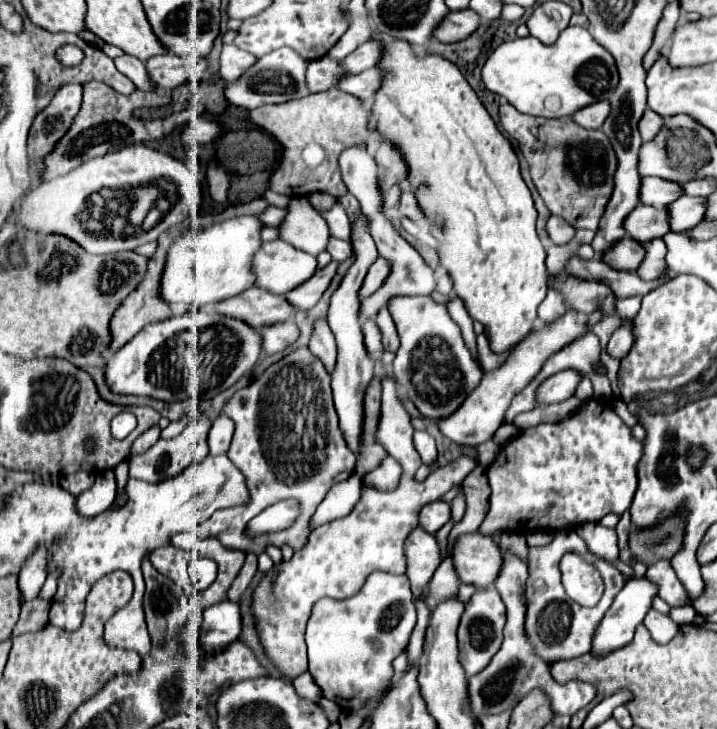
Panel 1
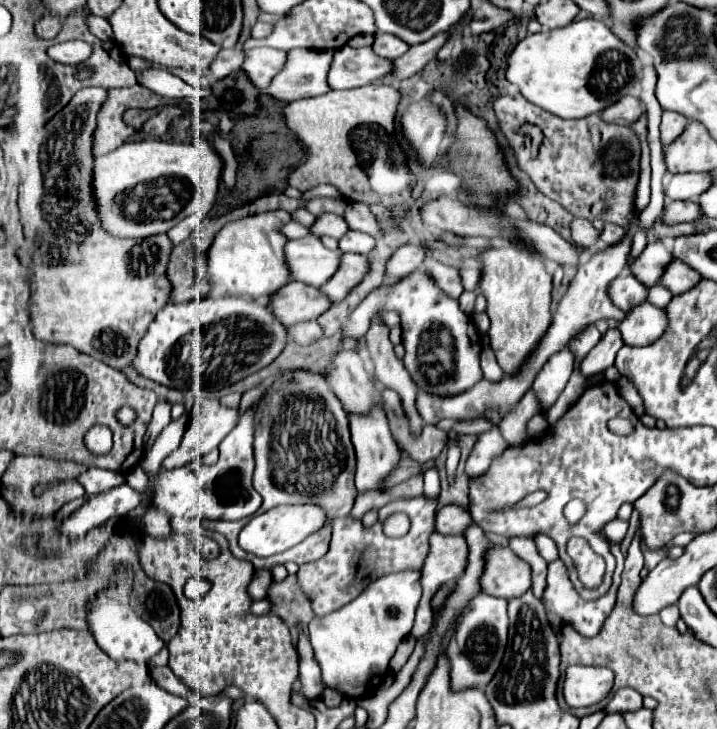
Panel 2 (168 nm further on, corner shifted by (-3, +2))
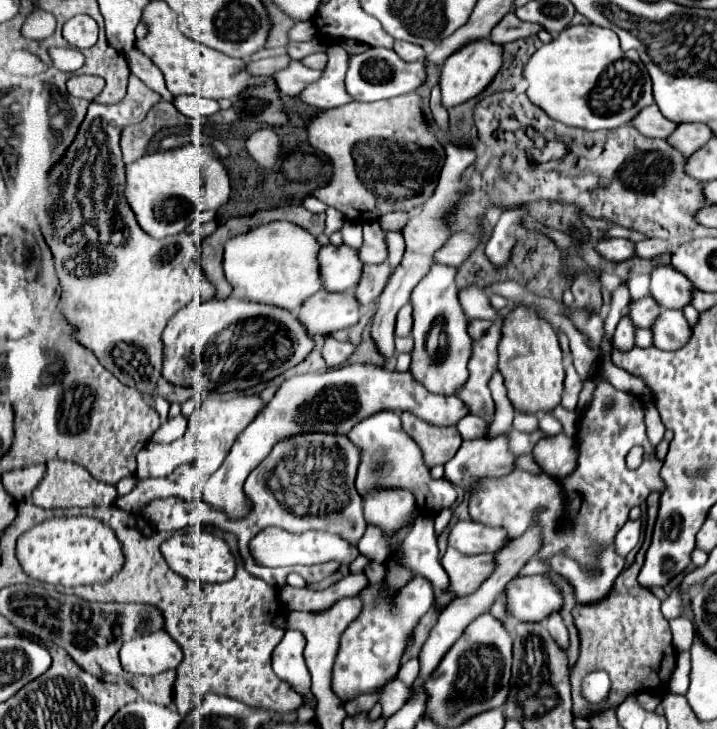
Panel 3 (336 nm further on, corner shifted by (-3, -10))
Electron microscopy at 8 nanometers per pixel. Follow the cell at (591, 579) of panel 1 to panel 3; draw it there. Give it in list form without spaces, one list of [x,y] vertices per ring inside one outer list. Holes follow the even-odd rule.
[[[599,382],[589,402],[581,426],[577,430],[579,464],[567,478],[551,478],[545,472],[531,474],[515,468],[501,478],[483,478],[469,496],[469,514],[475,522],[507,528],[511,540],[517,540],[533,524],[533,510],[545,508],[537,516],[541,528],[541,548],[537,558],[549,560],[557,554],[579,560],[579,566],[589,572],[599,570],[599,552],[607,548],[619,528],[627,522],[627,514],[633,506],[643,506],[651,492],[663,492],[661,478],[663,462],[657,458],[655,448],[647,440],[643,424],[643,408],[639,398],[627,392],[615,390],[607,382]],[[633,446],[643,446],[643,464],[629,470],[625,456]]]

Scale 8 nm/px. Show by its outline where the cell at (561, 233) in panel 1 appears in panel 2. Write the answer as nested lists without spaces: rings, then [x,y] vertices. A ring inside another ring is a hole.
[[[575,218],[571,230],[573,230],[573,240],[583,248],[593,248],[601,236],[601,232],[585,218]]]

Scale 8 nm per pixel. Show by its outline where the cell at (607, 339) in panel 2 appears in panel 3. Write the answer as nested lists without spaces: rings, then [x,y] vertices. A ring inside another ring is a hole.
[[[621,318],[613,336],[613,348],[619,352],[627,352],[629,348],[633,348],[633,338],[635,338],[635,326],[629,318]]]

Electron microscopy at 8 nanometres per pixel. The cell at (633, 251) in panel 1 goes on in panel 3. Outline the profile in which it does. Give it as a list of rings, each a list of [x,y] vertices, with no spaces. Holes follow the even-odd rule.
[[[661,264],[651,272],[649,292],[661,308],[681,310],[691,302],[693,284],[669,264]]]

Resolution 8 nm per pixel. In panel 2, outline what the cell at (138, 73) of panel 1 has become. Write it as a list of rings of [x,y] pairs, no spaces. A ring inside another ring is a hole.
[[[147,70],[147,72],[141,72],[137,78],[139,78],[139,84],[143,84],[149,90],[153,90],[161,96],[167,96],[167,98],[197,98],[197,100],[201,100],[205,96],[205,90],[187,84],[179,76],[173,76],[171,72],[165,72],[165,70]]]

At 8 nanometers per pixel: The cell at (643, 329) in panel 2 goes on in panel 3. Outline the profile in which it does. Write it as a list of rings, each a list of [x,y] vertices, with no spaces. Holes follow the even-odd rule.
[[[661,310],[651,326],[653,346],[659,350],[677,350],[687,344],[691,328],[683,318],[681,310]]]

